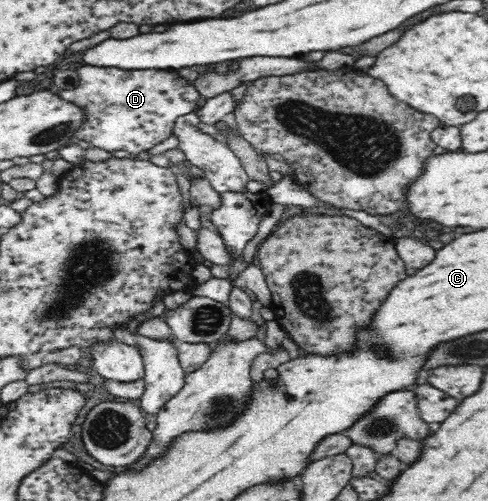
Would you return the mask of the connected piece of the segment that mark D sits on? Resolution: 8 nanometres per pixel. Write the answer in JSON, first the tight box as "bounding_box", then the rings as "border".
{"bounding_box":[57,65,198,156],"border":[[[84,65],[78,69],[78,75],[80,75],[80,85],[71,90],[58,90],[57,94],[63,101],[68,101],[82,109],[84,119],[82,119],[82,125],[74,131],[74,136],[87,141],[92,148],[98,147],[109,152],[127,151],[135,156],[168,139],[173,135],[176,120],[197,109],[198,90],[192,83],[183,79],[177,70],[122,71],[122,69],[110,69],[110,67],[100,69],[100,67]]]}

